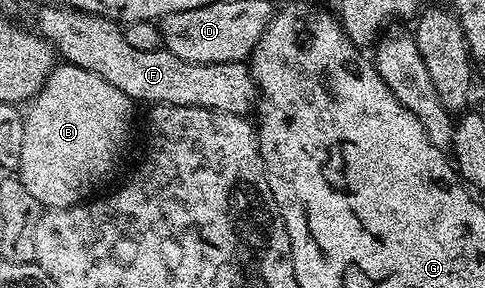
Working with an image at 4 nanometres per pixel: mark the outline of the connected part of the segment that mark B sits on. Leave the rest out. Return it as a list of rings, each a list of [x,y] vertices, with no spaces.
[[[69,63],[55,64],[54,70],[50,72],[46,82],[42,84],[42,90],[32,98],[28,108],[24,113],[26,119],[24,123],[24,152],[20,155],[16,175],[22,180],[24,187],[28,187],[32,199],[36,199],[39,206],[46,209],[67,209],[69,205],[77,205],[83,199],[89,198],[95,192],[93,189],[97,185],[104,184],[113,175],[114,168],[121,163],[122,156],[125,155],[126,148],[130,145],[130,136],[134,133],[135,102],[131,101],[128,95],[124,95],[124,91],[120,91],[120,87],[112,87],[112,83],[108,83],[108,79],[100,79],[100,75],[92,75],[92,71],[84,71],[84,67],[76,67]]]

